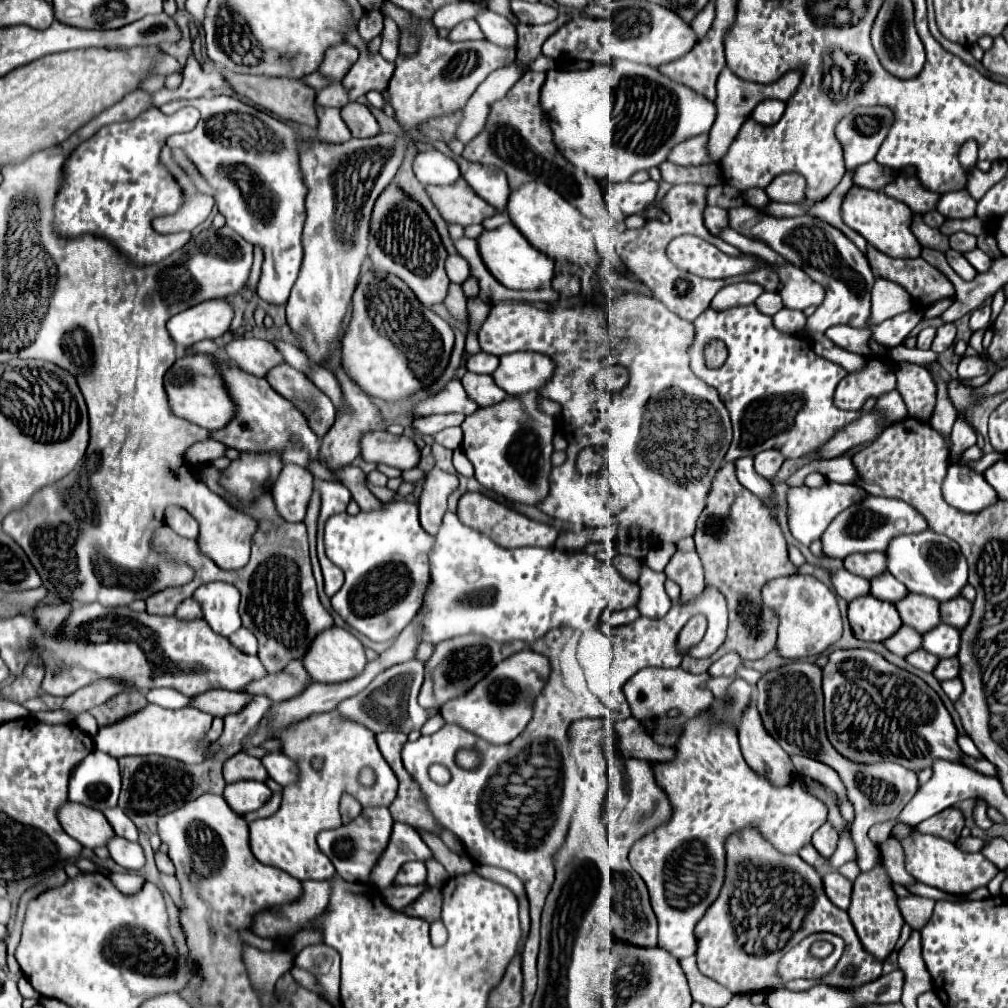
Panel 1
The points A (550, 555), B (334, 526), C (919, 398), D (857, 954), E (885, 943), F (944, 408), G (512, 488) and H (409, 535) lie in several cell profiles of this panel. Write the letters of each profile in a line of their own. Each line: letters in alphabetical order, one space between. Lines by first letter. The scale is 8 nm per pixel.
A
B H
C
D
E
F
G

